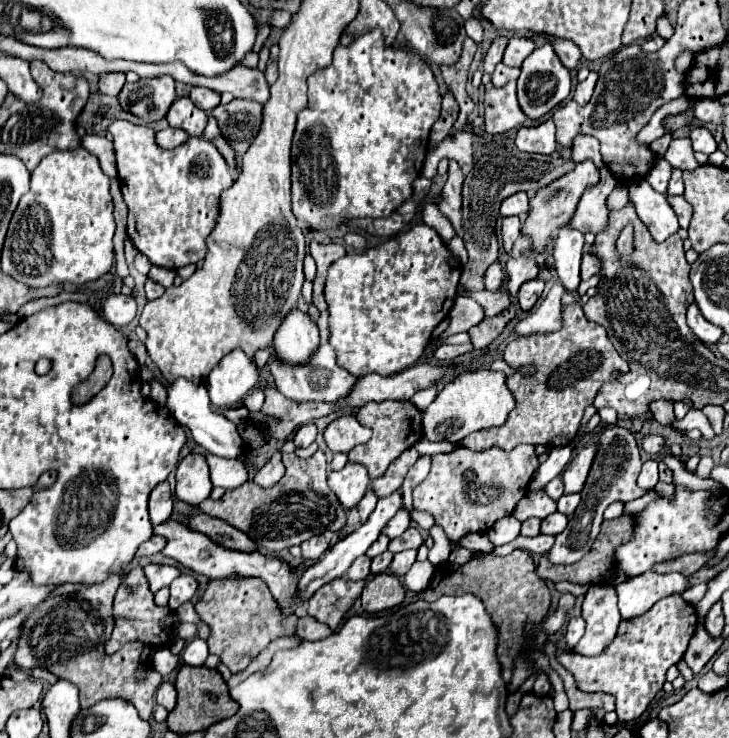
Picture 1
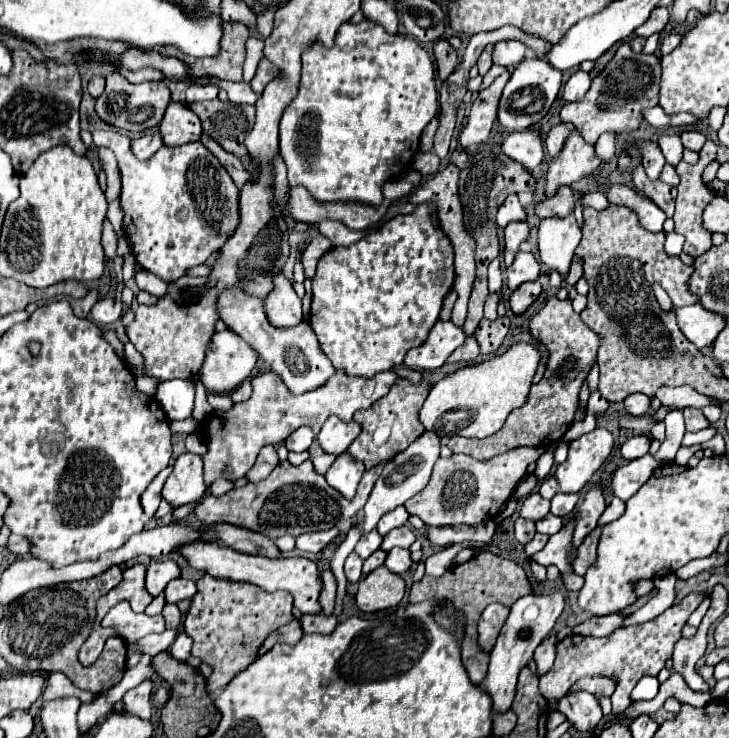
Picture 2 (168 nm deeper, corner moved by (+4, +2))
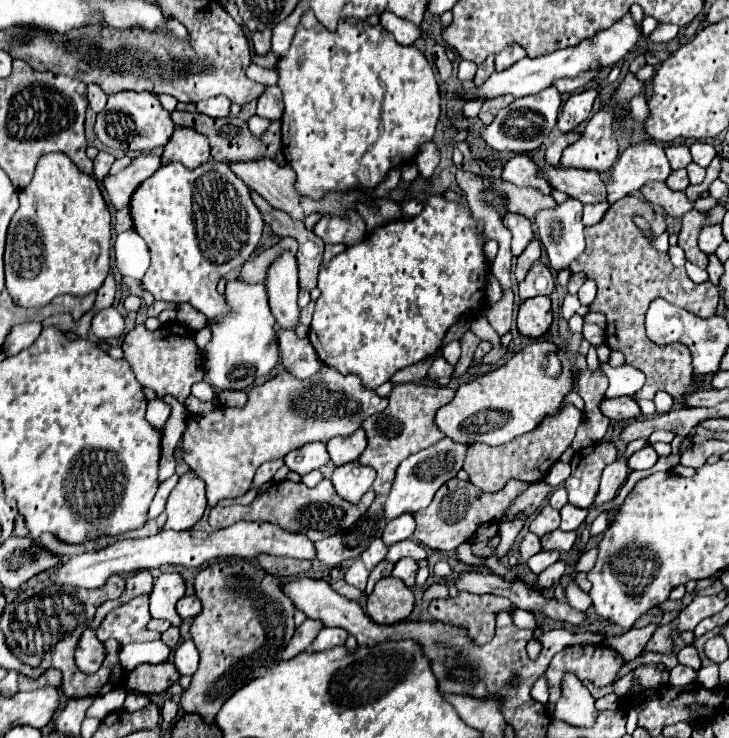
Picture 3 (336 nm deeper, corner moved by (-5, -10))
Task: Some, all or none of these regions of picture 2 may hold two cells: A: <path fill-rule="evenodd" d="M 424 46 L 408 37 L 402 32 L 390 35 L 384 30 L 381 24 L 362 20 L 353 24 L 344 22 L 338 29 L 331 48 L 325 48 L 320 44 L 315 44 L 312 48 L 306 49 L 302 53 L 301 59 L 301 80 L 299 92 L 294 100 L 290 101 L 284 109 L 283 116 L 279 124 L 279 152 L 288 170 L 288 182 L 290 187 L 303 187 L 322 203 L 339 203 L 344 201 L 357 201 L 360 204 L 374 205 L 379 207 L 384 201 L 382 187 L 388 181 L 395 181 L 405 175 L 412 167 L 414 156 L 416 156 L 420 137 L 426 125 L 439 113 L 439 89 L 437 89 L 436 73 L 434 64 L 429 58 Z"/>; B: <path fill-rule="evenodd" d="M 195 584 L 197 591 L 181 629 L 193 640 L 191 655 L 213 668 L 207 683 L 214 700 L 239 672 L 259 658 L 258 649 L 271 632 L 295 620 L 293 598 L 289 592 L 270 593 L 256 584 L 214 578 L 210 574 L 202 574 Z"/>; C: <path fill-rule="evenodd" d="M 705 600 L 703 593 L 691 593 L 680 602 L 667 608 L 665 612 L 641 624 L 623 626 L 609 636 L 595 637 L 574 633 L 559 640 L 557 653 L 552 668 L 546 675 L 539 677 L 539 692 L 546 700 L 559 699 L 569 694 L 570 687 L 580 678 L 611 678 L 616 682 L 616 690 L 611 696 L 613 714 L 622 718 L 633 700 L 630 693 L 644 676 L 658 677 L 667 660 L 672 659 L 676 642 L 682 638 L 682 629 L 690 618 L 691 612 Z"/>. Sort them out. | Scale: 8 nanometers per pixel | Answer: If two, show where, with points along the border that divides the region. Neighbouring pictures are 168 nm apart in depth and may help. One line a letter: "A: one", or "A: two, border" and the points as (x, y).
A: one
B: one
C: one

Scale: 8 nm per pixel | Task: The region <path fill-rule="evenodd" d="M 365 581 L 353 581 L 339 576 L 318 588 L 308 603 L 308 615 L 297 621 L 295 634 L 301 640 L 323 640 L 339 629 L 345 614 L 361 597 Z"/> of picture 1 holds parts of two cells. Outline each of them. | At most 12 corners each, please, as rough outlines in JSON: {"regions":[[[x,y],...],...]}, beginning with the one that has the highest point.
{"regions":[[[339,576],[307,600],[307,614],[336,631],[365,581]],[[307,615],[297,621],[295,634],[301,640],[331,636],[326,624]]]}

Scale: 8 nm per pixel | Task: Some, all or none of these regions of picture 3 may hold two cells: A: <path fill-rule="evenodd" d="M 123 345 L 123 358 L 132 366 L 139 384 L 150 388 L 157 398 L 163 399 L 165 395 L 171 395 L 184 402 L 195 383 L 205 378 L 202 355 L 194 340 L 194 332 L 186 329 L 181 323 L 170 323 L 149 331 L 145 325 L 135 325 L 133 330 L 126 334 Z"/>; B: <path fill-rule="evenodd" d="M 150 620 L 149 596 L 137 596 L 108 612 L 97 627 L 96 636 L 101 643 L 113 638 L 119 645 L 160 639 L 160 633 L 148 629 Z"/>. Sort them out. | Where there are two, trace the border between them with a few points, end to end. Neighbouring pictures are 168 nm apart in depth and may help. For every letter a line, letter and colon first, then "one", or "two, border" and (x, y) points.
A: one
B: one

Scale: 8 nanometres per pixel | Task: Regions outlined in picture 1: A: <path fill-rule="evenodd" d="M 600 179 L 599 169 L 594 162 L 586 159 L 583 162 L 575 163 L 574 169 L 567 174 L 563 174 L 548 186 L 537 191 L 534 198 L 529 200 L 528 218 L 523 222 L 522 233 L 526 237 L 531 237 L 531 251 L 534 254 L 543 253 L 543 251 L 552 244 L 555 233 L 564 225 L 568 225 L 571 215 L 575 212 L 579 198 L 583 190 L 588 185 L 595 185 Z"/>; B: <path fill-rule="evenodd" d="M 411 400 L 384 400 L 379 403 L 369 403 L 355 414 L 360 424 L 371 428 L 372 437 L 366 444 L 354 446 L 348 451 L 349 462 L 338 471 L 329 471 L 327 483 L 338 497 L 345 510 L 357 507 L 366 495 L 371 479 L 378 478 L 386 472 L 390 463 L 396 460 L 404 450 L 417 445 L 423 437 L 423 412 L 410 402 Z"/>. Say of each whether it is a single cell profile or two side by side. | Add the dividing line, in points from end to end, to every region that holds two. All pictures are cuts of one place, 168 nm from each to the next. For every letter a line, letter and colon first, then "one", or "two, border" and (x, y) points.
A: one
B: two, border (349, 461), (360, 463), (367, 470), (367, 474), (371, 478)

